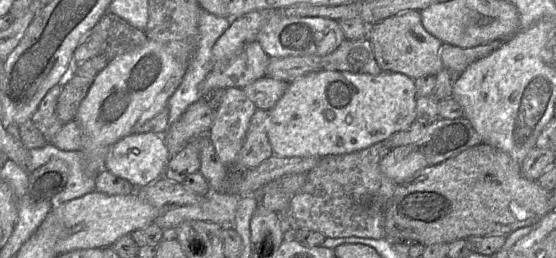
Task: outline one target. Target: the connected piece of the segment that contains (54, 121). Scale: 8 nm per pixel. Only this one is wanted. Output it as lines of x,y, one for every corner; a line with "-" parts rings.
61,85
53,86
42,99
37,110
30,119
44,135
48,143
52,143
55,135
64,125
56,113
56,106
60,93

